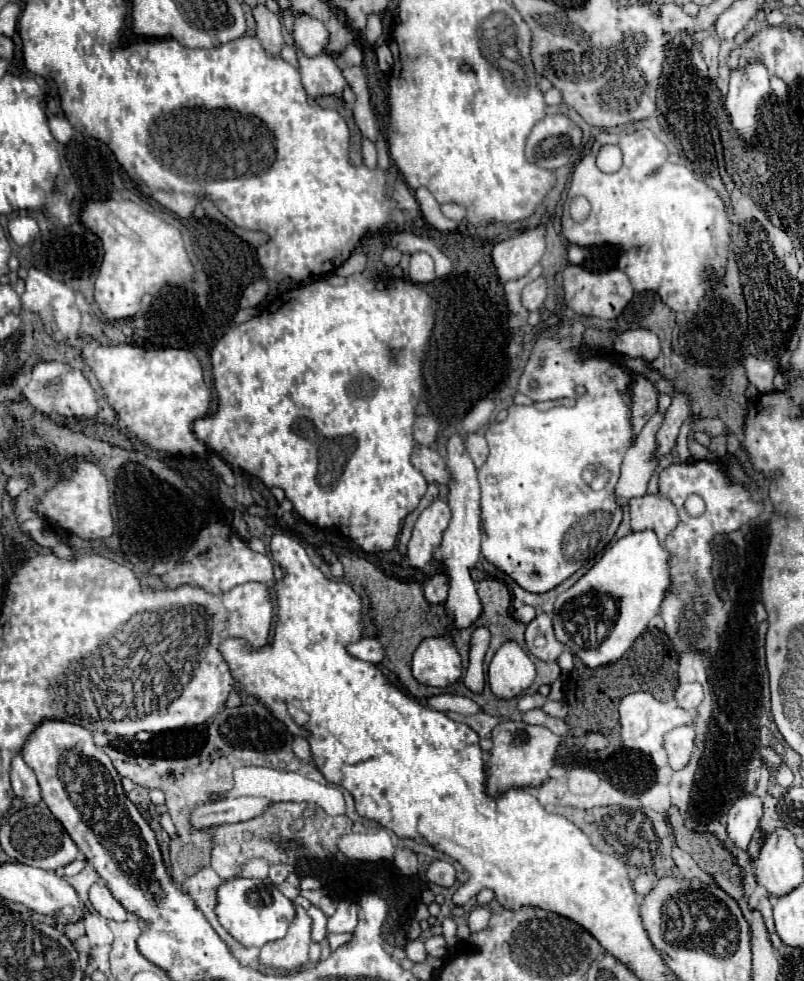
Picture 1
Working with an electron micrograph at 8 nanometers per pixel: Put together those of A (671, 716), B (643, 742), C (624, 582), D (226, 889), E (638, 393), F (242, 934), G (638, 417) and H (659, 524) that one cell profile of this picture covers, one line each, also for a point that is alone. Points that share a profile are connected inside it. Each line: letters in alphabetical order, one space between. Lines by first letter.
A B
C
D F
E G
H

